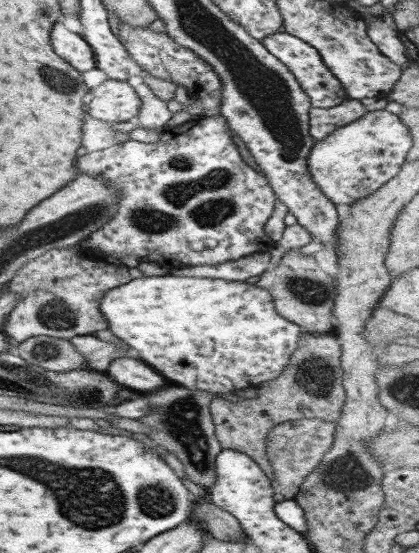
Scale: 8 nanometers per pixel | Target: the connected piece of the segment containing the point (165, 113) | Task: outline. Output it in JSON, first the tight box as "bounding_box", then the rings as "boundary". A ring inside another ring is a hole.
{"bounding_box":[135,84,172,133],"boundary":[[[144,84],[135,87],[135,92],[141,100],[138,113],[140,127],[155,129],[158,133],[163,133],[164,129],[169,127],[168,121],[172,118],[167,102],[161,101]]]}

